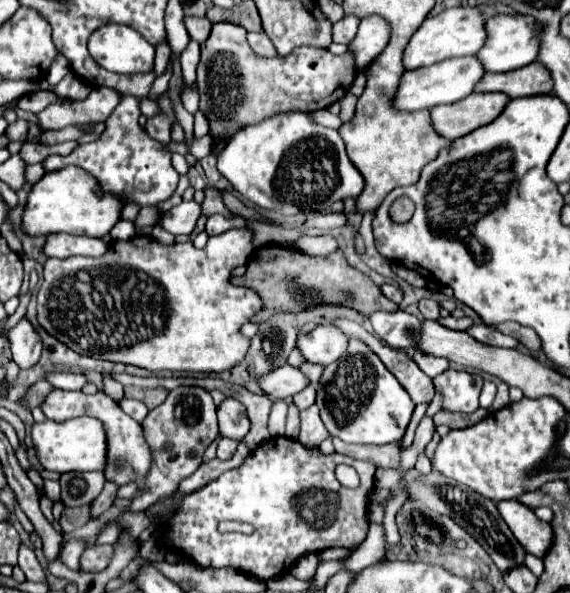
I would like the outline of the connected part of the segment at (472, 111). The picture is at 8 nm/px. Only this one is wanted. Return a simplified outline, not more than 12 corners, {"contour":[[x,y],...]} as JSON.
{"contour":[[473,92],[433,108],[441,136],[457,140],[491,124],[509,100]]}

